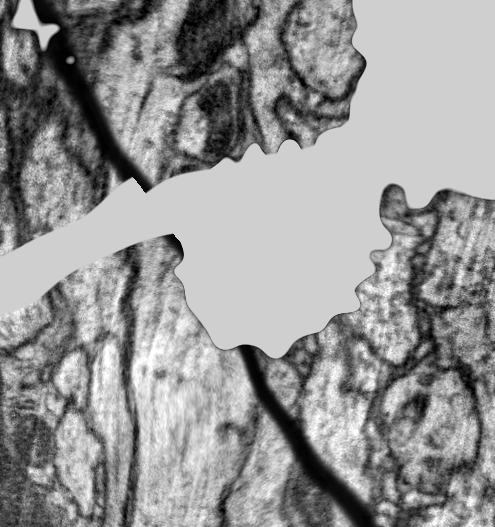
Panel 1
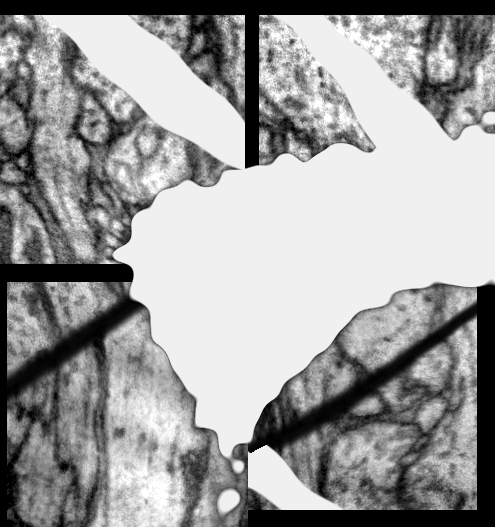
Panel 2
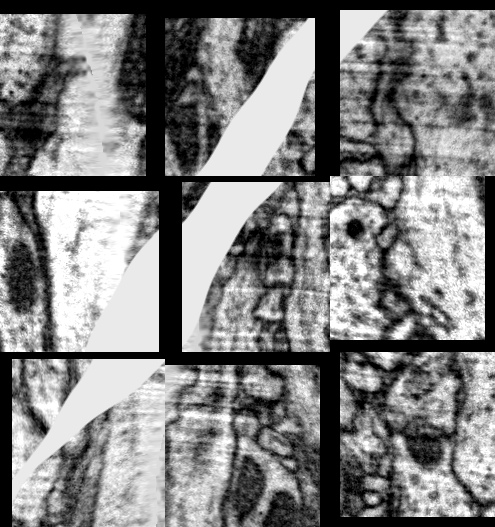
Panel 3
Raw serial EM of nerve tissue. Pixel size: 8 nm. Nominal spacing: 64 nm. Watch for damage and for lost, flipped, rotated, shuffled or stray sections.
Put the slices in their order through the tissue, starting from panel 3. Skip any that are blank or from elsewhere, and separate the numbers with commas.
3, 2, 1

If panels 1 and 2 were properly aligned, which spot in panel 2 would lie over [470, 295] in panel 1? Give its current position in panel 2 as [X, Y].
[461, 499]

